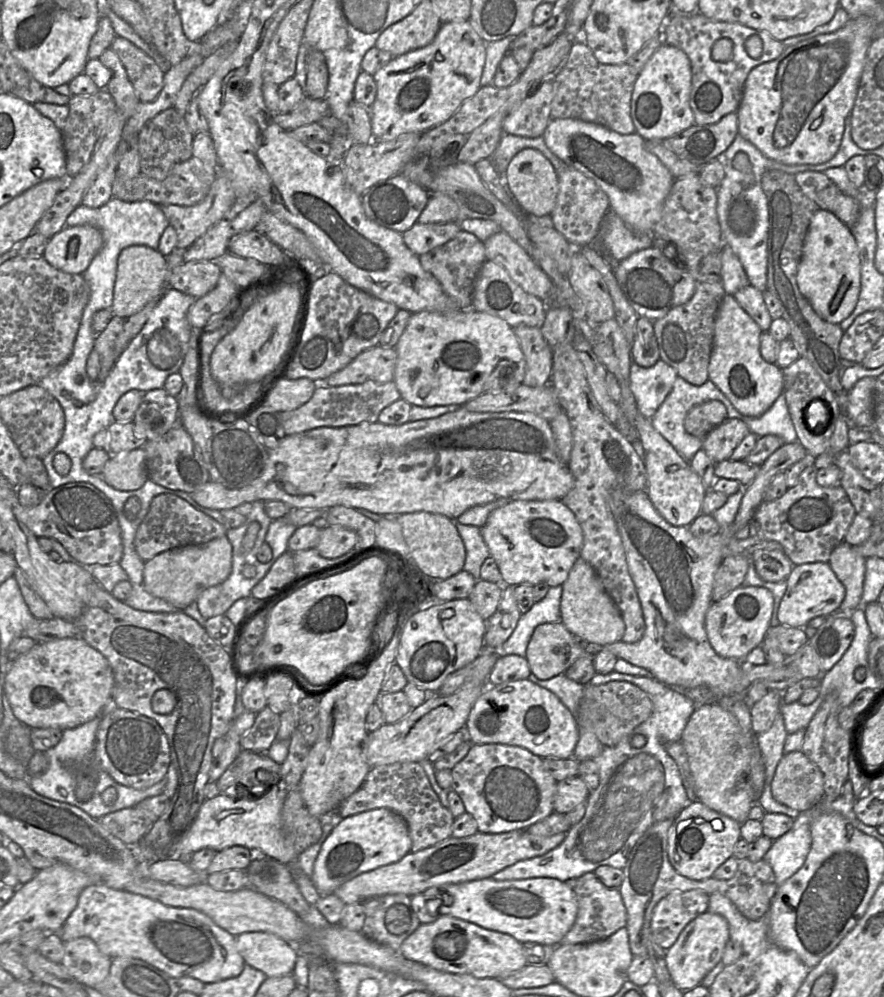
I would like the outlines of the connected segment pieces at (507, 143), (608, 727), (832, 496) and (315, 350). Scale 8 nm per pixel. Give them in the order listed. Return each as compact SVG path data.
M503 134L500 143L493 153L492 157L490 158L493 162L493 165L497 172L500 173L507 173L508 166L512 159L522 150L531 148L536 149L540 151L554 166L557 175L558 170L564 170L565 167L567 167L567 163L565 163L563 160L558 158L546 145L544 139L542 137L536 137L536 138L527 138L517 135L511 135L511 134Z
M611 681L602 685L585 685L584 697L593 699L605 706L605 717L595 729L598 740L604 747L617 745L653 713L653 702L650 696L636 685L625 681Z
M814 465L805 468L799 475L797 484L788 488L783 496L773 501L763 501L749 523L751 537L781 544L793 566L828 562L834 548L843 542L856 515L841 486L822 487L817 484L817 471Z
M335 272L314 280L305 328L286 377L291 380L309 378L322 384L361 352L379 345L382 332L398 310L395 304L350 285Z

